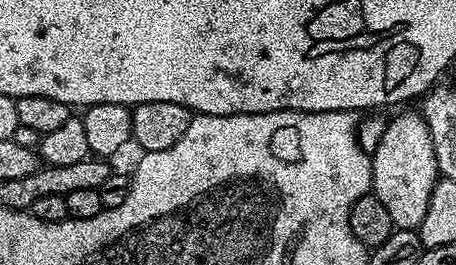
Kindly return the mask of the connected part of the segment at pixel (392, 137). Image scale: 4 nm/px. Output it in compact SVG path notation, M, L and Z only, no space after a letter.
M402 113L387 122L384 137L371 154L372 193L389 210L396 229L417 230L426 208L430 203L430 193L440 177L437 157L434 153L432 134L424 121L423 114Z

